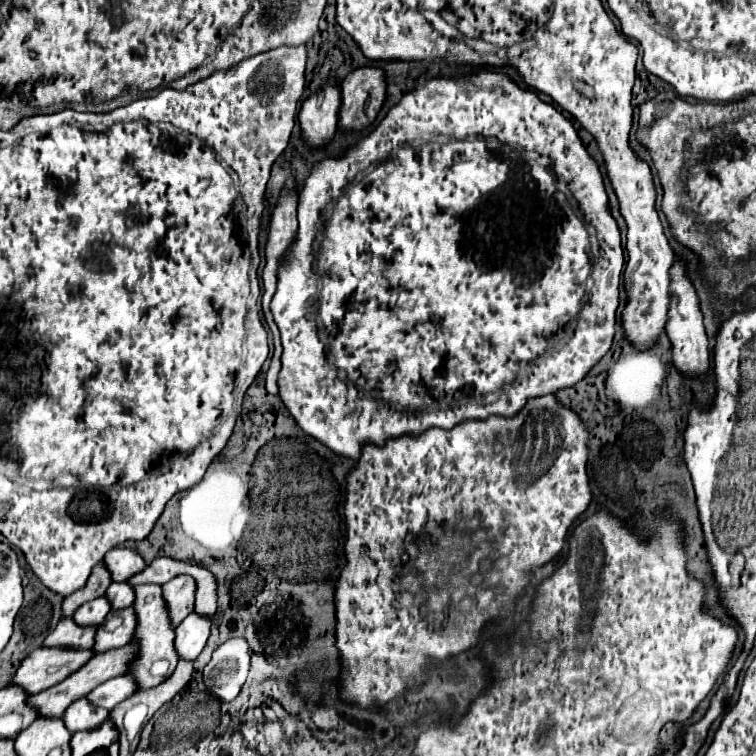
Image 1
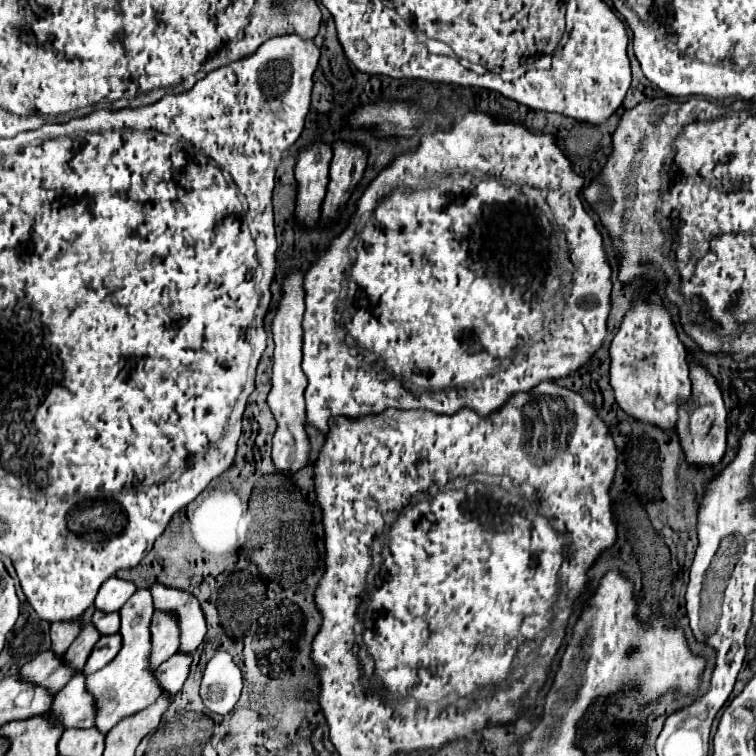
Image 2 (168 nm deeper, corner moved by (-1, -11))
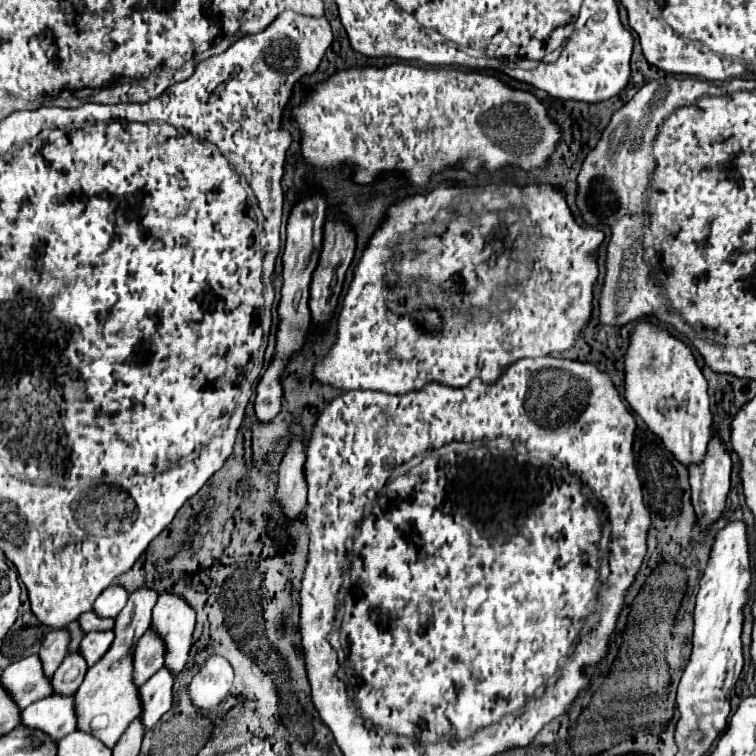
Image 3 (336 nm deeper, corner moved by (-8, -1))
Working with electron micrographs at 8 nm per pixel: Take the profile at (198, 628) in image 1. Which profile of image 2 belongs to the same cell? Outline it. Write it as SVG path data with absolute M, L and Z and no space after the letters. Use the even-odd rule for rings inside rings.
M182 651L174 653L164 665L160 665L156 669L156 679L162 685L162 689L168 691L170 695L176 695L182 689L184 681L188 679L190 665L192 665L192 655L184 655Z

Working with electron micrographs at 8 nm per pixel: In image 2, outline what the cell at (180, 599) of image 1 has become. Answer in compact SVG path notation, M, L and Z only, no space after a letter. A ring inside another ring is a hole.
M156 611L152 617L152 655L150 663L156 669L168 657L172 657L180 647L180 627L172 611Z

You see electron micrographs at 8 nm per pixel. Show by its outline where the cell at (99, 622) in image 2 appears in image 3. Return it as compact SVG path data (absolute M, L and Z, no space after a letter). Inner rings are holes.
M93 611L91 613L83 613L83 617L77 619L79 621L79 627L83 629L83 633L89 633L89 631L103 631L103 629L113 629L113 619L99 619Z

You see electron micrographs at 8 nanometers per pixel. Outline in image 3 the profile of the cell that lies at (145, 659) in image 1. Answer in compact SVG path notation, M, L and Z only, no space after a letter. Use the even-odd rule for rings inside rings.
M137 589L135 593L129 595L127 605L115 619L115 627L113 627L115 639L109 651L93 667L87 669L85 681L73 695L77 729L85 733L93 733L93 737L97 737L109 749L115 747L119 737L125 733L127 725L141 713L141 701L137 695L139 689L135 687L133 677L131 677L133 675L133 649L151 625L151 609L155 607L155 601L157 601L157 593L151 589Z

